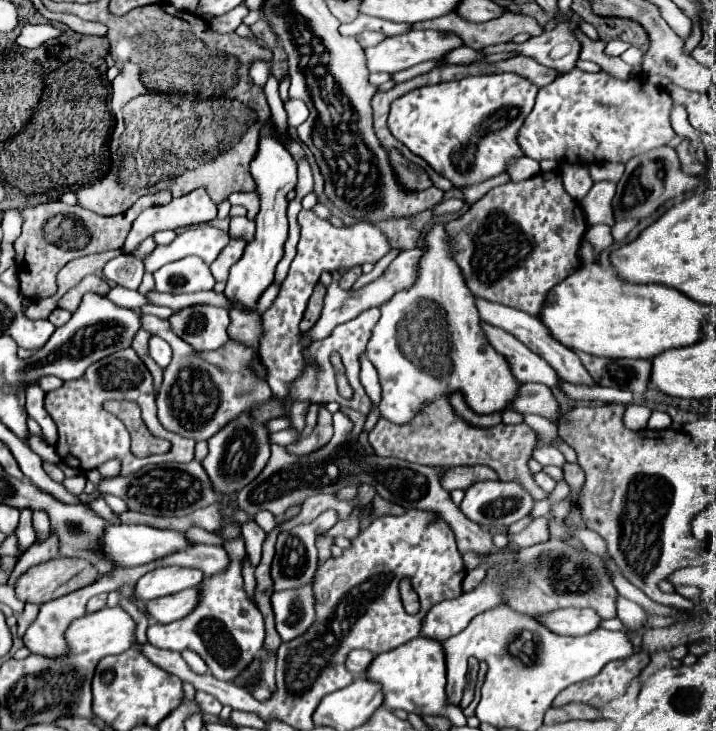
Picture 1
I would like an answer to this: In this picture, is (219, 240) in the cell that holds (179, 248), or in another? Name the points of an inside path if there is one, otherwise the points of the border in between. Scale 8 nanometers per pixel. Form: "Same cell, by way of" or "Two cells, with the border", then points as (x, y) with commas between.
Same cell, by way of (213, 244)

